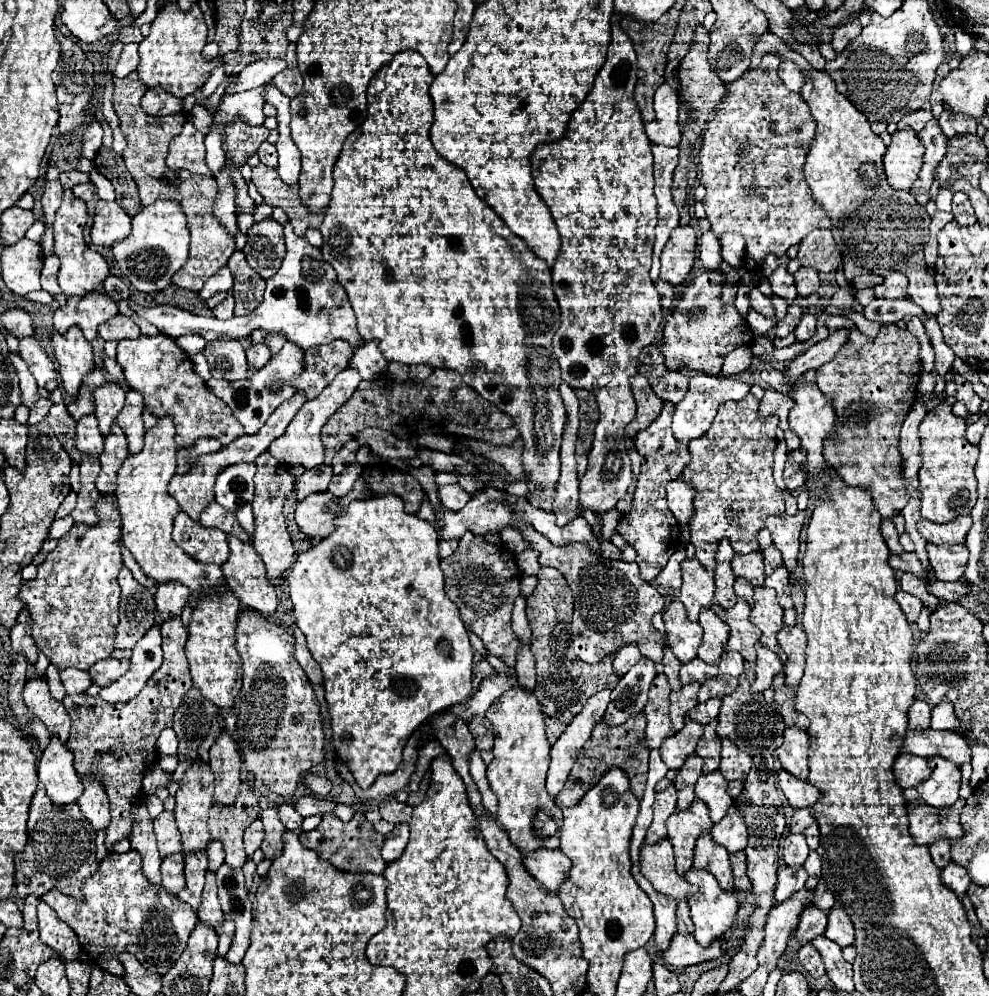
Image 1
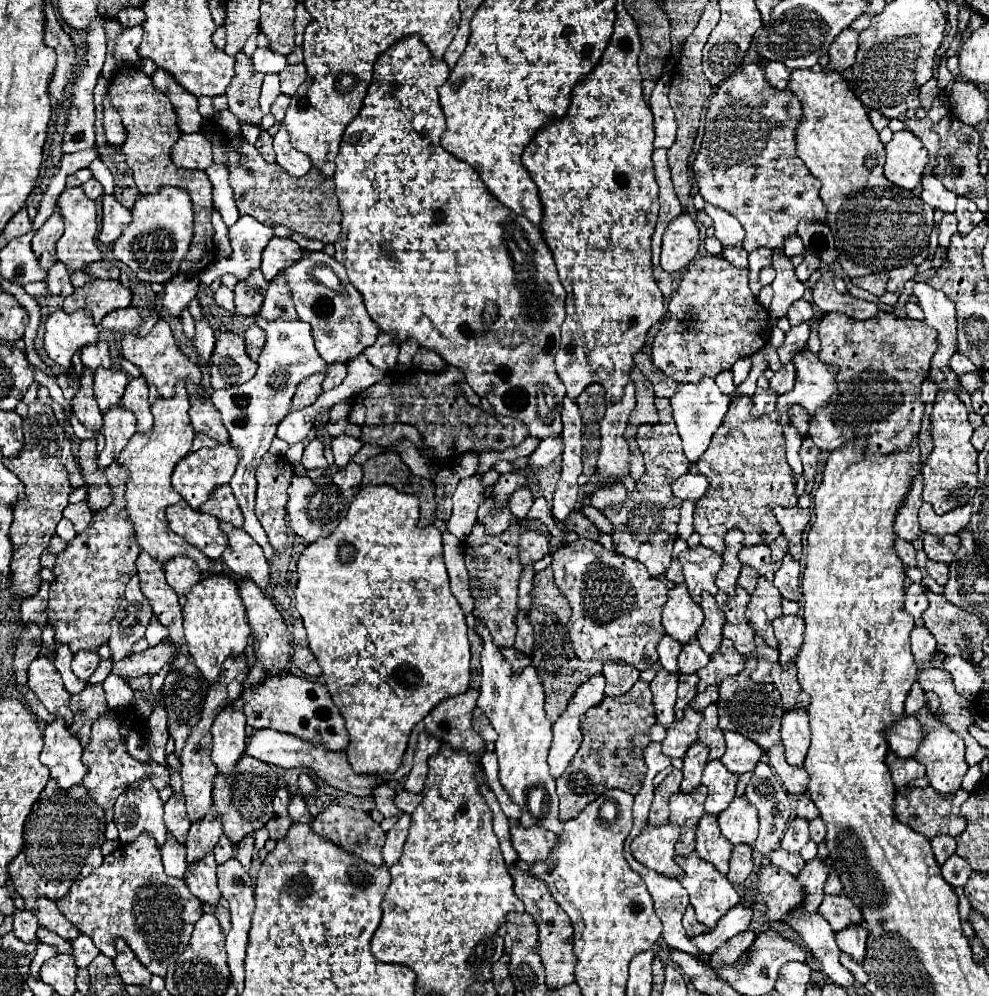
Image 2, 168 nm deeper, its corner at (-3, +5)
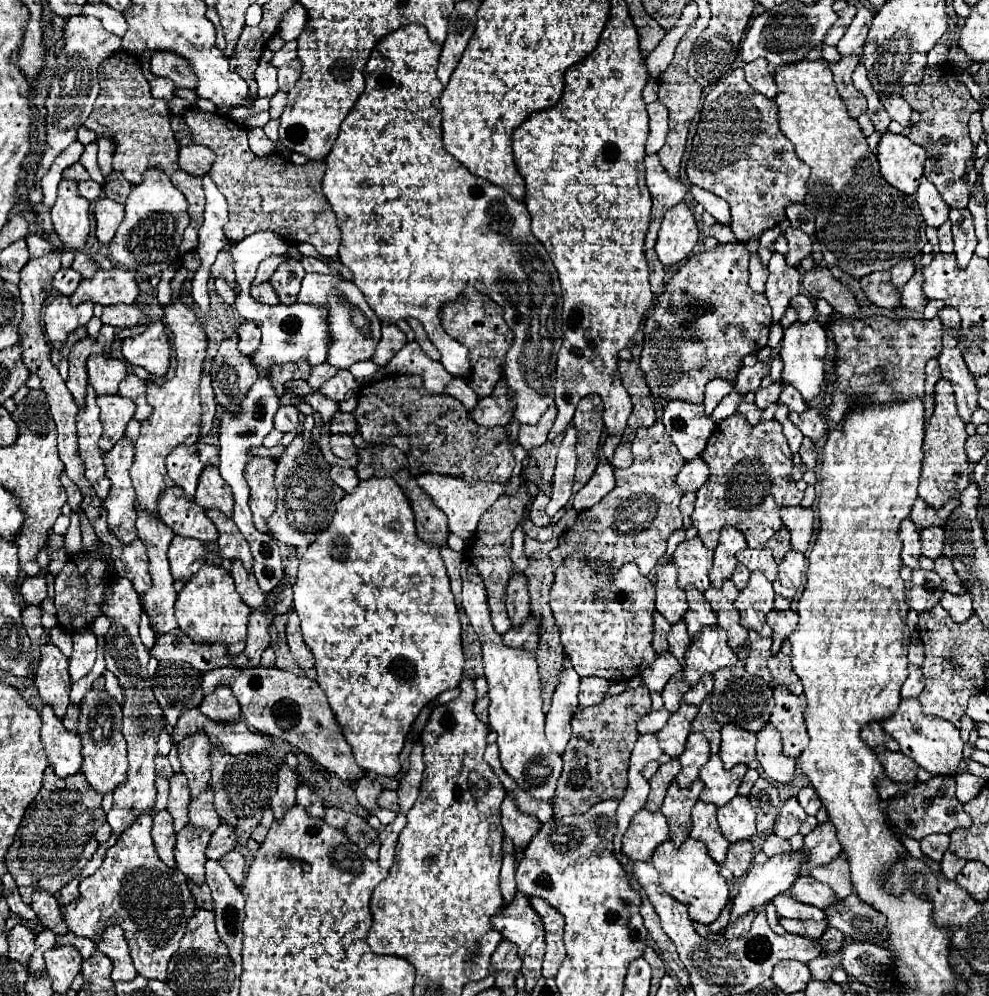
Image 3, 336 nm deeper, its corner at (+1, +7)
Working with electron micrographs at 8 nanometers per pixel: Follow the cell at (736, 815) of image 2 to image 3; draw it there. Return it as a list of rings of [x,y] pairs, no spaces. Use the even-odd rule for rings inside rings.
[[[737,795],[727,805],[723,805],[717,811],[717,821],[723,835],[731,843],[751,839],[751,835],[755,833],[755,811],[749,799],[743,795]]]

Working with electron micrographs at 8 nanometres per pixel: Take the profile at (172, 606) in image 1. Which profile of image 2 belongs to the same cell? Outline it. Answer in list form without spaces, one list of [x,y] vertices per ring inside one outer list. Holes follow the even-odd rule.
[[[175,557],[165,565],[165,577],[177,595],[185,595],[201,579],[201,571],[189,557]]]

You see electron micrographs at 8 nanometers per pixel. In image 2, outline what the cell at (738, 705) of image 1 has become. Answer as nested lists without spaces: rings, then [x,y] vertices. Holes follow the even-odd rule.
[[[747,659],[745,669],[733,677],[727,677],[719,685],[719,727],[725,731],[735,731],[741,733],[743,737],[749,737],[755,741],[763,751],[769,751],[773,745],[781,743],[781,717],[783,717],[783,707],[781,707],[781,697],[779,691],[775,689],[773,683],[761,685],[751,681],[751,673],[757,667],[757,659]]]

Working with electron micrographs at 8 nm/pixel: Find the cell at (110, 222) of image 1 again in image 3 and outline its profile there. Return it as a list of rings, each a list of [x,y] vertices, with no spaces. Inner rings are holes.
[[[103,197],[95,203],[95,235],[101,243],[111,243],[111,239],[115,237],[115,231],[119,227],[119,223],[123,221],[123,205],[113,203],[111,199]]]

